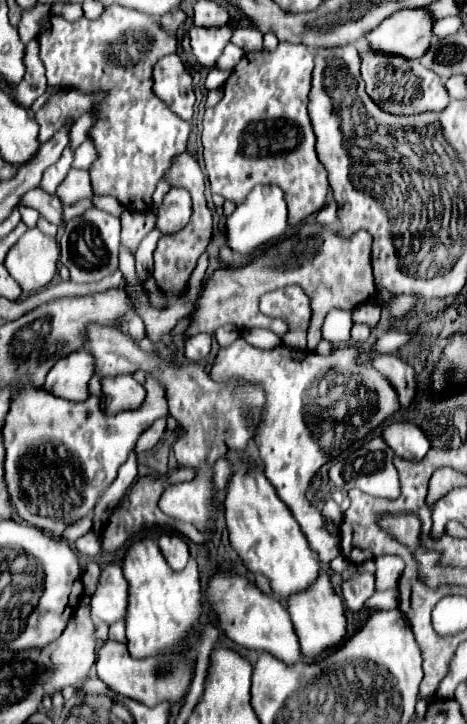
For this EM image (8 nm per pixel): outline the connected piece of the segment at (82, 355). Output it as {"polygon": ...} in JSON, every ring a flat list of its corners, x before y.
{"polygon":[[90,350,72,352,72,356,66,356,52,366,46,376,44,388,64,400,84,402,90,396,88,382,94,376,94,370,96,358]]}

